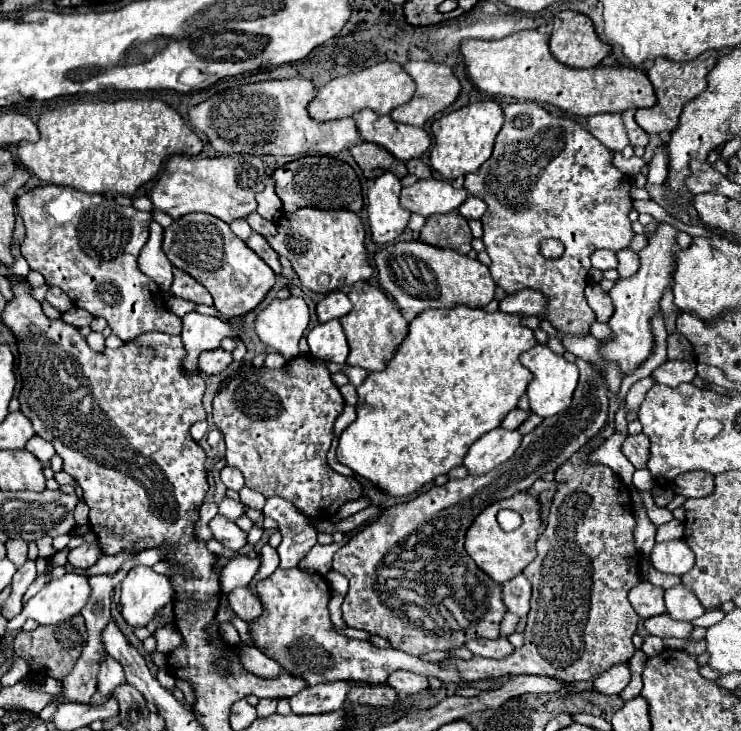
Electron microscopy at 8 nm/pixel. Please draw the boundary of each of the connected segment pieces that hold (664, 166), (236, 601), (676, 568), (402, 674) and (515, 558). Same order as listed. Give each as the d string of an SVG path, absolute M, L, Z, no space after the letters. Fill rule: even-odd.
M666 141L654 149L654 157L648 163L648 181L650 183L664 183L668 177L668 153L666 153Z
M238 587L228 595L230 607L236 611L236 615L240 619L244 619L246 623L256 621L262 615L262 605L260 601L252 595L252 591L248 587Z
M684 539L656 543L650 553L650 559L658 571L670 575L684 575L694 567L694 553Z
M396 671L396 673L392 673L390 679L388 679L388 685L392 685L402 695L416 695L416 693L422 693L424 689L430 687L430 683L428 683L426 677L412 675L408 671Z
M520 491L508 499L502 499L502 501L496 501L492 505L488 505L476 519L474 523L470 525L470 529L466 531L466 553L474 559L474 563L484 571L488 573L488 577L492 577L498 585L506 583L508 579L520 575L524 571L524 567L536 557L536 541L538 537L542 535L542 519L540 519L540 501L526 493L526 491ZM500 509L512 509L516 513L520 513L522 517L522 525L510 533L502 531L498 521L496 521L496 513Z

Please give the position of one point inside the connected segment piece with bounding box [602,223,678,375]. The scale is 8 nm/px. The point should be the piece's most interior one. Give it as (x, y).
(636, 299)

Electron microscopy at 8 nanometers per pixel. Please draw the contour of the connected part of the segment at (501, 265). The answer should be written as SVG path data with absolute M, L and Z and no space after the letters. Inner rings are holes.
M516 101L504 107L504 125L496 137L490 159L478 171L464 177L464 187L488 205L486 215L480 221L484 225L482 241L492 259L492 279L506 295L520 289L540 291L548 299L548 305L538 317L550 321L562 335L586 337L590 333L590 325L596 321L584 299L584 287L588 285L588 271L592 267L590 255L596 249L626 249L634 237L628 219L628 213L632 211L632 181L612 165L612 159L614 153L598 143L598 139L576 121L554 117L532 101ZM548 237L564 243L566 251L560 259L544 259L540 255L540 241Z

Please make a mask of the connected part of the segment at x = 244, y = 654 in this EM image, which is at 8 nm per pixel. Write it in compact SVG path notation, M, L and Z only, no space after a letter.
M238 645L236 649L238 649L238 653L240 653L242 665L244 665L248 671L252 671L252 673L264 677L264 679L274 679L274 677L278 675L280 665L278 665L274 659L266 657L264 653L260 653L256 647Z

